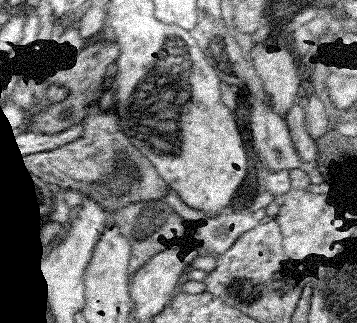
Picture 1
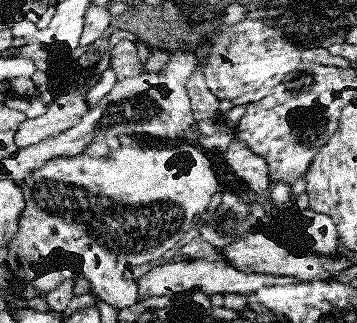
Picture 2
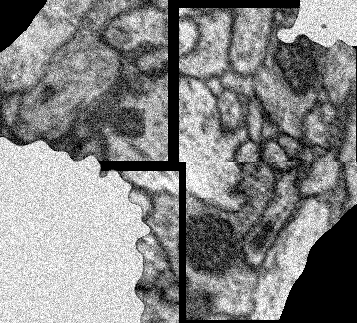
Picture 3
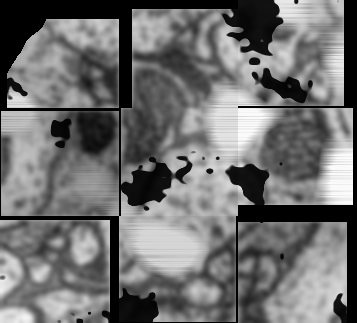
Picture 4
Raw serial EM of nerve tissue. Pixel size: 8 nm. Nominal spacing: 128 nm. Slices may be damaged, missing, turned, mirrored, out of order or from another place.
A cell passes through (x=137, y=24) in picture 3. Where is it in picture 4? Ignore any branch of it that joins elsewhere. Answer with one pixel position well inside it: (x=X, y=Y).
(x=83, y=243)

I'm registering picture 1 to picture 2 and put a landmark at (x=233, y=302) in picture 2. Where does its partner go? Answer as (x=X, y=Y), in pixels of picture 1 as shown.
(x=73, y=196)

